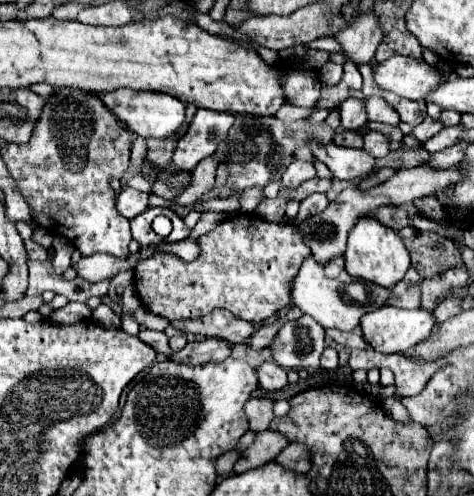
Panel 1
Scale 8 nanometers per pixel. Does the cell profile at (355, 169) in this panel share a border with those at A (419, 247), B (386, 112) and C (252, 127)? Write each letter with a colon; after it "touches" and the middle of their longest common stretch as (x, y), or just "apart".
A: apart
B: apart
C: touches (318, 141)

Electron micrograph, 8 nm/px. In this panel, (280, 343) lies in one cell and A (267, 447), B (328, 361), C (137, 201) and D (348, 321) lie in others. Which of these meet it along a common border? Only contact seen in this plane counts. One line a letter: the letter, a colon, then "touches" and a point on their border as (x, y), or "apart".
A: apart
B: touches (320, 356)
C: apart
D: touches (315, 320)

